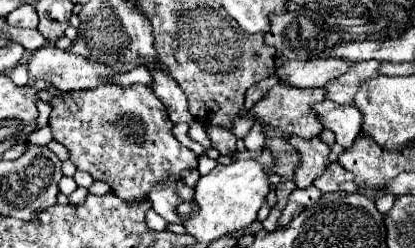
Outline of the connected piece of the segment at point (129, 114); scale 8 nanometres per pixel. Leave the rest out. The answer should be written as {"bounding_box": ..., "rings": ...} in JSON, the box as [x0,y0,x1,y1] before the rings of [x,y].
{"bounding_box":[49,86,197,202],"rings":[[[99,86],[99,90],[77,90],[75,94],[59,92],[51,106],[53,112],[49,126],[53,128],[55,140],[69,150],[71,162],[79,170],[89,172],[95,180],[107,182],[113,194],[117,194],[125,202],[141,202],[149,196],[155,184],[165,184],[173,176],[181,178],[185,170],[197,168],[197,154],[179,144],[179,140],[173,136],[173,124],[167,118],[167,108],[149,86]]]}

